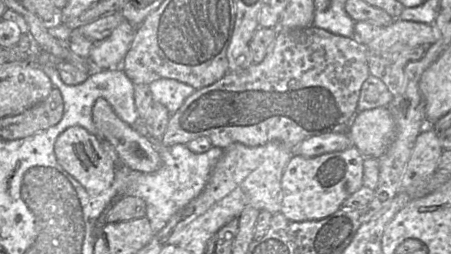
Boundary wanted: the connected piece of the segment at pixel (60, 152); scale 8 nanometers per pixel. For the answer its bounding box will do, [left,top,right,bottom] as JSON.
[54,126,116,194]

